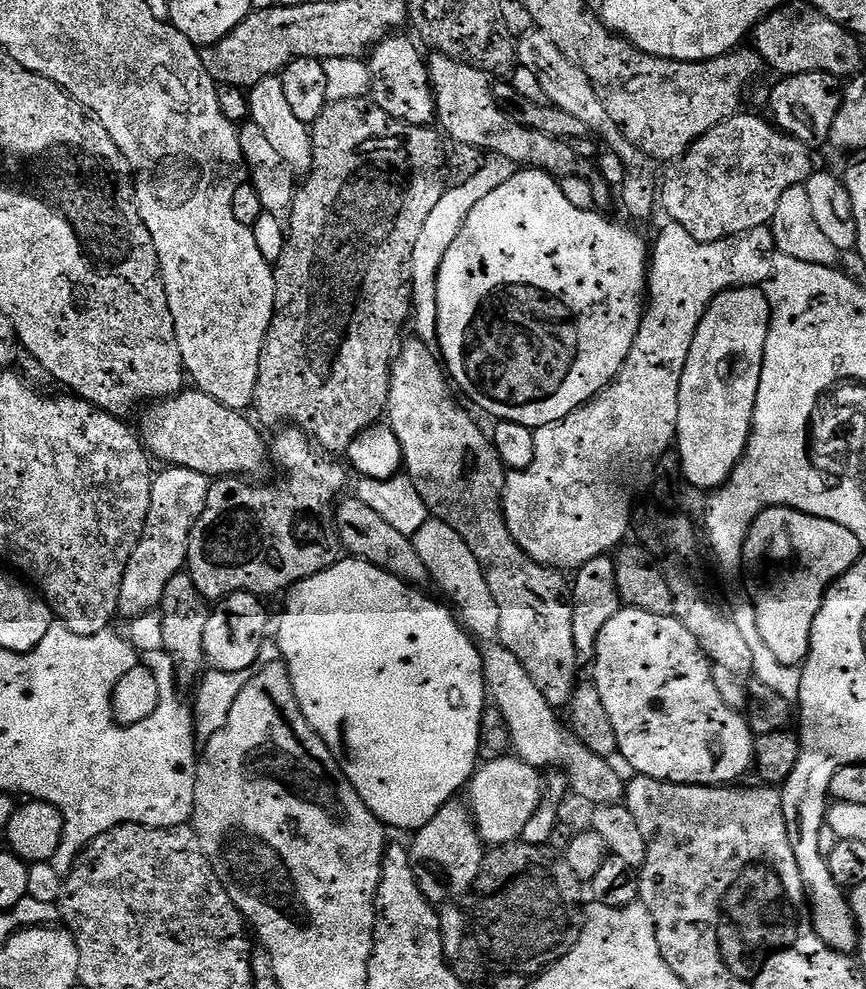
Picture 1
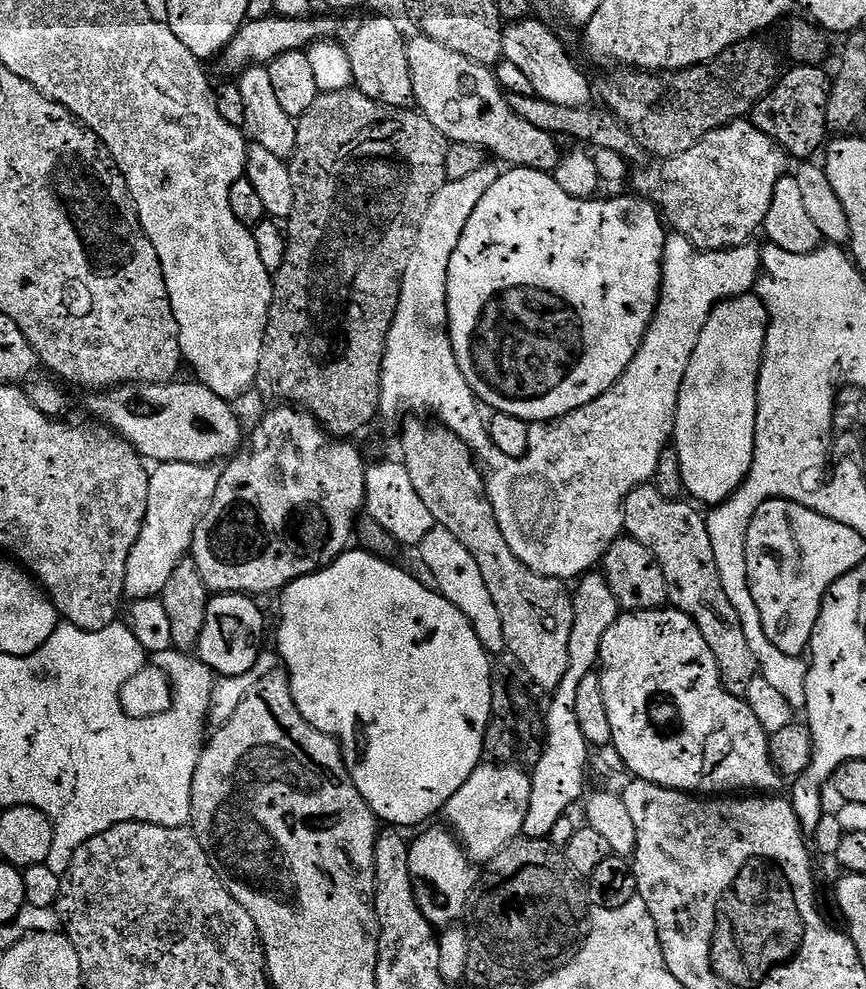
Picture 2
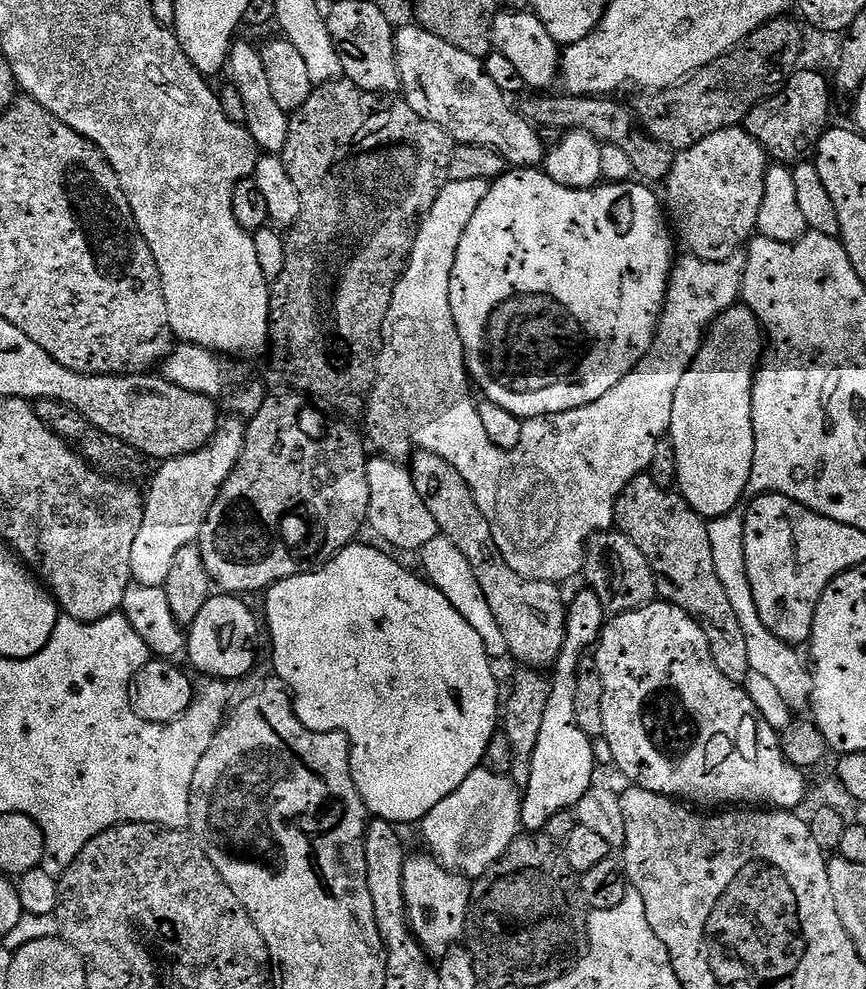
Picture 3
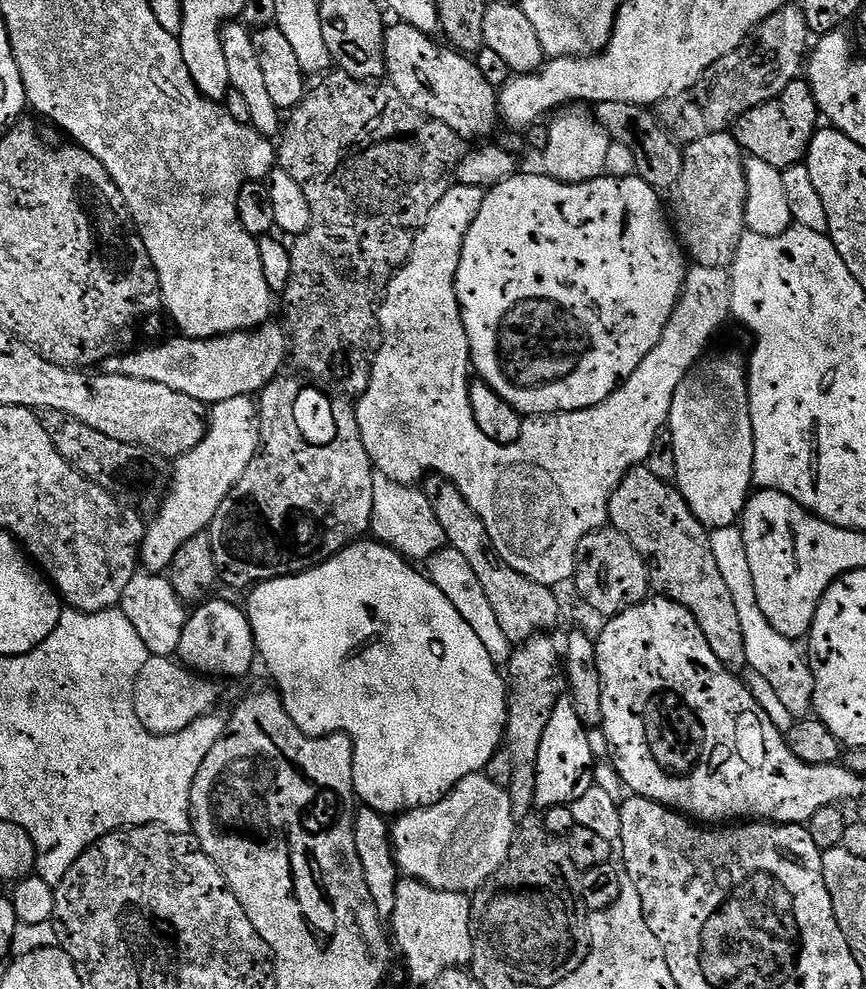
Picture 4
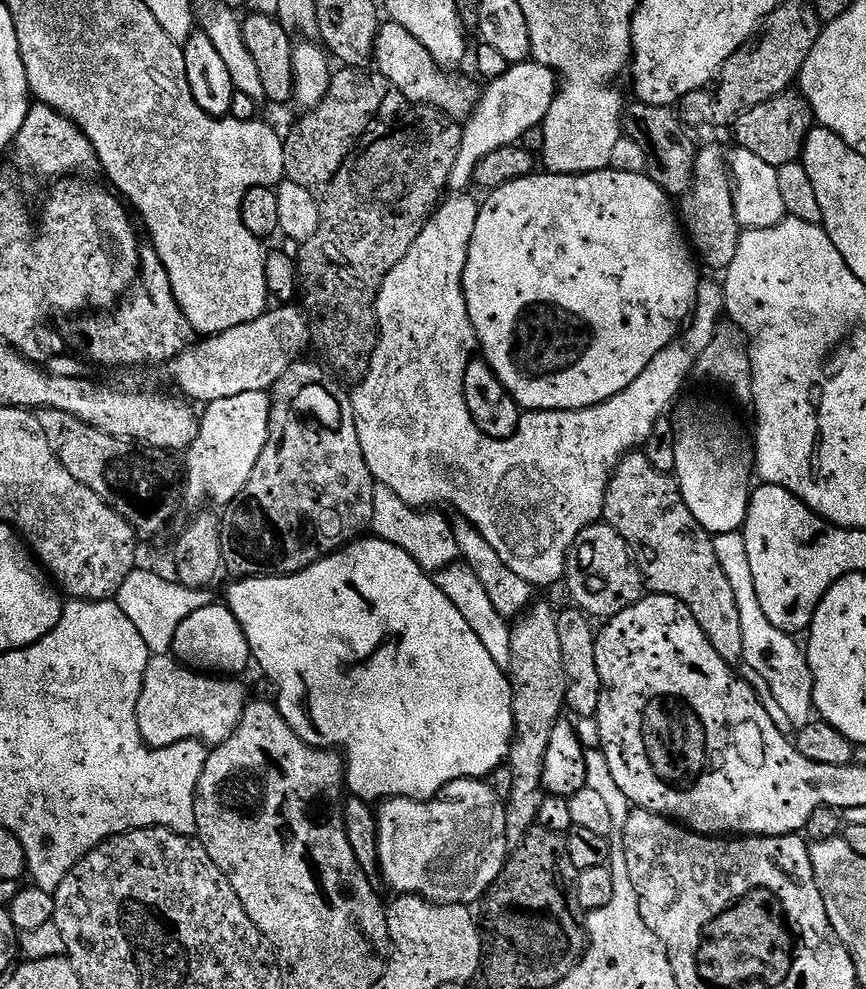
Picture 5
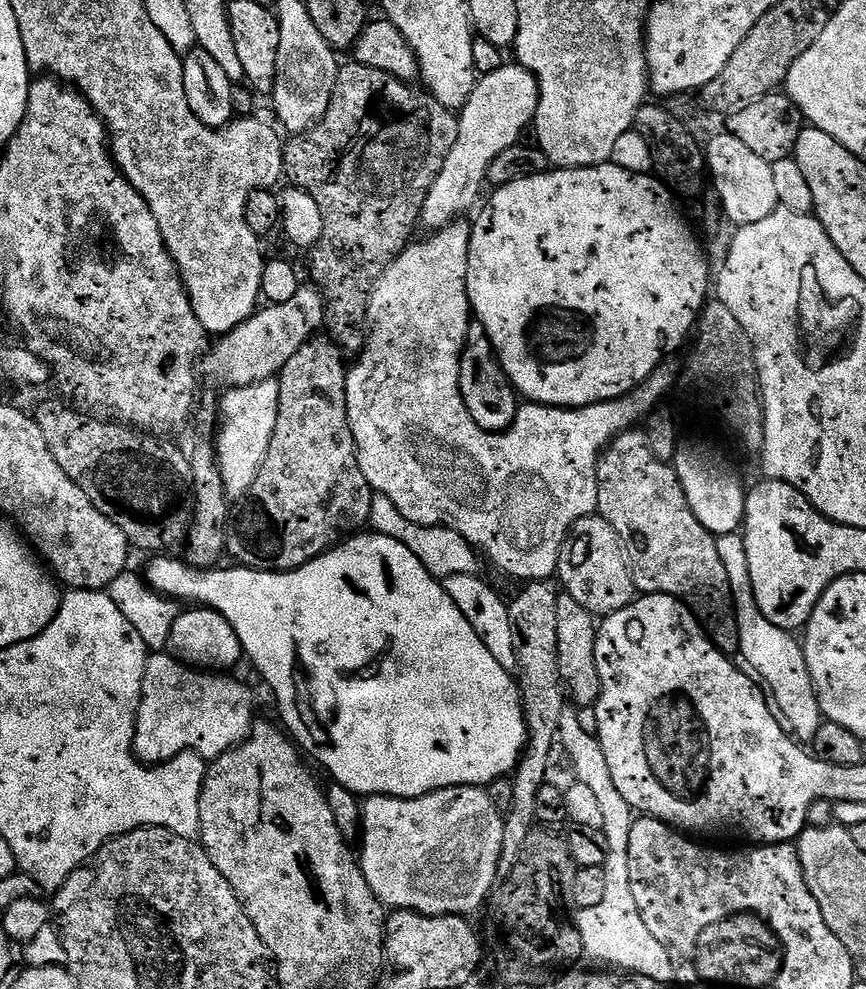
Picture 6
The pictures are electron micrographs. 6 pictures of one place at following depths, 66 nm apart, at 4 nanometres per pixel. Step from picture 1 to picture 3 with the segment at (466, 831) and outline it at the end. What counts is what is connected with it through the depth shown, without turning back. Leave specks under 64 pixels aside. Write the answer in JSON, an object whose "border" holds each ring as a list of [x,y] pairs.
{"border":[[[430,854],[409,855],[404,861],[403,890],[408,907],[408,927],[421,949],[429,957],[443,958],[452,948],[461,943],[468,926],[468,907],[472,904],[472,884],[459,872],[449,872]]]}

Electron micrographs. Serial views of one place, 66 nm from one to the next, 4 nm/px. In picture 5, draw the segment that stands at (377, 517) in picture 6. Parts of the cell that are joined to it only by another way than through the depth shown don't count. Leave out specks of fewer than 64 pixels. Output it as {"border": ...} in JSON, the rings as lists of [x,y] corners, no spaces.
{"border":[[[377,484],[374,490],[374,518],[370,529],[371,535],[377,540],[385,540],[398,550],[406,550],[418,566],[422,566],[429,574],[441,572],[446,566],[457,563],[461,559],[458,542],[454,538],[452,520],[444,517],[440,510],[417,510],[412,508],[394,490],[384,484]]]}

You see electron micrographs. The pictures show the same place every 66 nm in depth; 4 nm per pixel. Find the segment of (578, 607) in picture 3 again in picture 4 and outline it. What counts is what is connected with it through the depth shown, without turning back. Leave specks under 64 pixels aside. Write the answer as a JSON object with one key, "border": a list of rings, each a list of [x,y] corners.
{"border":[[[565,694],[560,697],[558,706],[554,706],[554,714],[550,714],[550,722],[542,733],[542,747],[538,750],[538,786],[536,787],[536,808],[547,810],[552,807],[566,807],[586,790],[594,787],[594,769],[597,760],[590,754],[590,738],[588,729],[584,727],[582,718],[578,718],[574,710],[572,697]]]}

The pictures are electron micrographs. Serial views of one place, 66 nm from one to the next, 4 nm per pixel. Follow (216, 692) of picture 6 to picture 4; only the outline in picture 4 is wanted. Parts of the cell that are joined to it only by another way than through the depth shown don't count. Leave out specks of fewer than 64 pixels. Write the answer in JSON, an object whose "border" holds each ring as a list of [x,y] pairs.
{"border":[[[149,655],[146,666],[138,674],[134,682],[134,710],[138,714],[138,722],[146,726],[156,736],[169,736],[175,732],[186,730],[198,719],[207,717],[207,712],[216,704],[216,688],[211,679],[197,674],[190,668],[185,668],[183,664],[175,659]]]}

